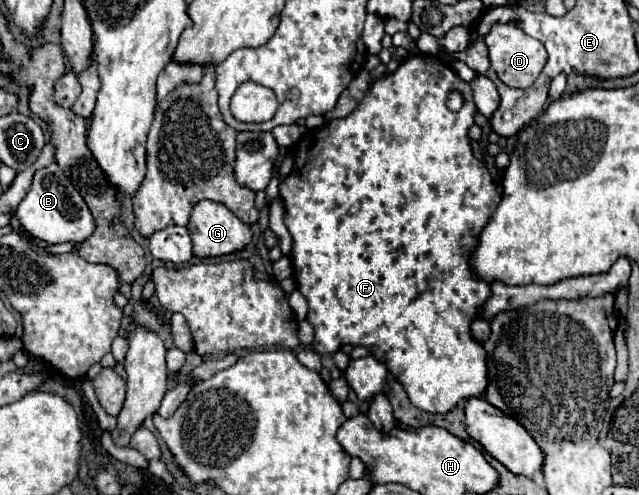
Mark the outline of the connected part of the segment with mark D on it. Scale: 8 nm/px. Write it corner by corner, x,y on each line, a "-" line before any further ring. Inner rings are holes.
493,23
485,35
485,45
489,49
489,59
497,77
509,87
531,87
547,61
545,47
537,39
527,37
519,23

